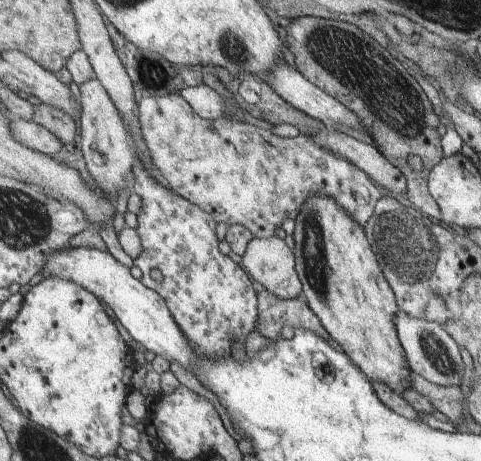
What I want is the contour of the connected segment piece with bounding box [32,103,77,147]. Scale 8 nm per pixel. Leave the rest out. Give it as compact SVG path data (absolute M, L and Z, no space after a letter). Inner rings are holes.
M41 103L33 107L32 121L52 132L65 146L72 146L76 138L76 121L66 112L52 108L48 104Z

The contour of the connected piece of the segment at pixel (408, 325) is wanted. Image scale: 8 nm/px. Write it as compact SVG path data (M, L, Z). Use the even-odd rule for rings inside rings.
M399 310L395 317L395 324L401 346L405 350L413 373L422 376L436 386L456 386L462 384L464 364L460 355L460 348L450 336L445 326L432 321L408 316L404 310Z

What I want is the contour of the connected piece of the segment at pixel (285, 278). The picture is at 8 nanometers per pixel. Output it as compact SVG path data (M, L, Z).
M274 235L266 239L254 238L242 256L242 268L253 280L262 284L265 290L280 299L294 299L304 292L300 274L297 273L296 254L280 236Z

